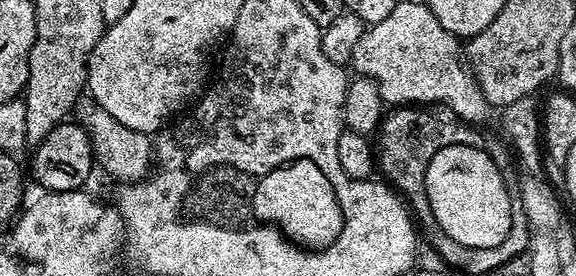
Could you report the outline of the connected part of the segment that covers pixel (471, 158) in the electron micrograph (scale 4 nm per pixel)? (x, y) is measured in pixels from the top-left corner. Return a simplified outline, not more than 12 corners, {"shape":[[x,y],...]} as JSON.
{"shape":[[441,147],[425,191],[441,231],[465,247],[509,235],[495,157]]}

